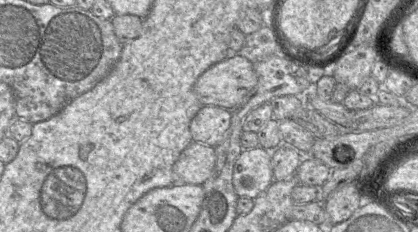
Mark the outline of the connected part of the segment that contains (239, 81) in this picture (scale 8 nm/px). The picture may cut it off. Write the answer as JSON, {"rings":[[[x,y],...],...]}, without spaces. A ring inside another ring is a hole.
{"rings":[[[230,53],[198,77],[194,93],[202,105],[234,110],[256,84],[254,64],[238,53]]]}

